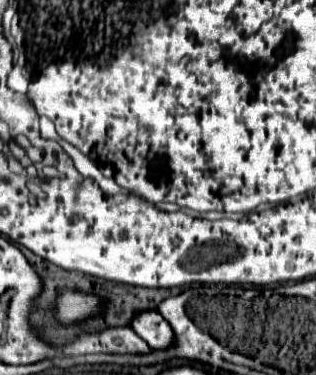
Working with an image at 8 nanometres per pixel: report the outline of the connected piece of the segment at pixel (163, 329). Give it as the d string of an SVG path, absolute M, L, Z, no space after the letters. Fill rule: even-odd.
M157 311L139 313L133 319L131 327L153 349L169 349L169 347L175 345L175 333L173 333L171 325Z

